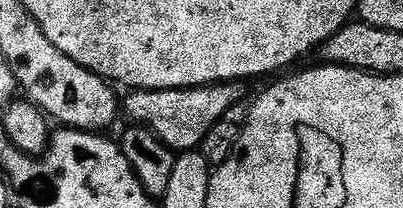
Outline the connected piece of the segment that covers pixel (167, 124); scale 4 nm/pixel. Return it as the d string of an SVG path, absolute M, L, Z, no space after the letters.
M223 82L204 88L173 88L159 92L134 90L129 93L132 102L124 102L124 108L132 108L129 119L140 118L140 126L148 120L148 130L155 140L181 154L197 149L210 127L230 108L243 103L242 88L238 82Z

